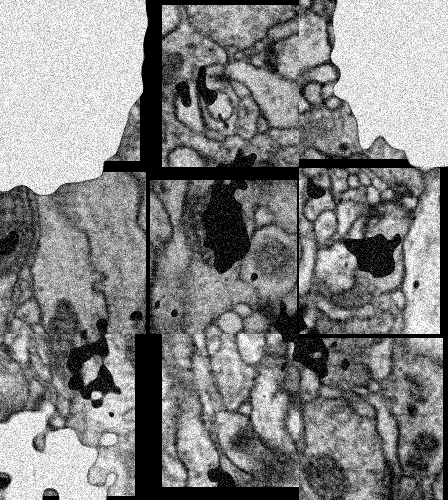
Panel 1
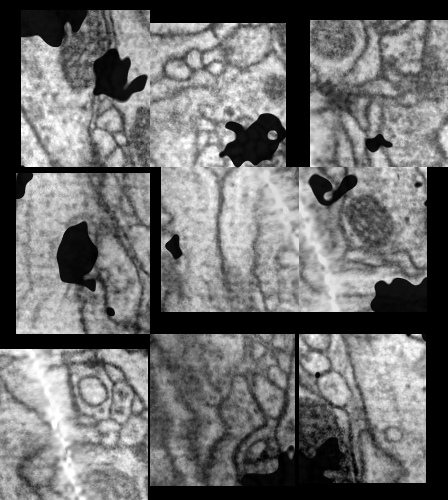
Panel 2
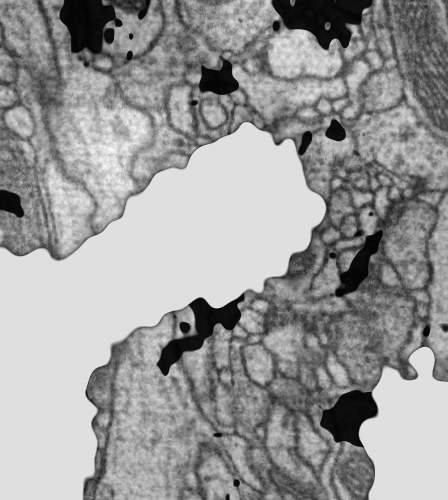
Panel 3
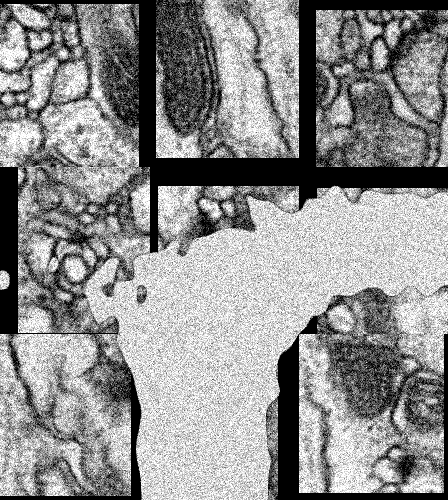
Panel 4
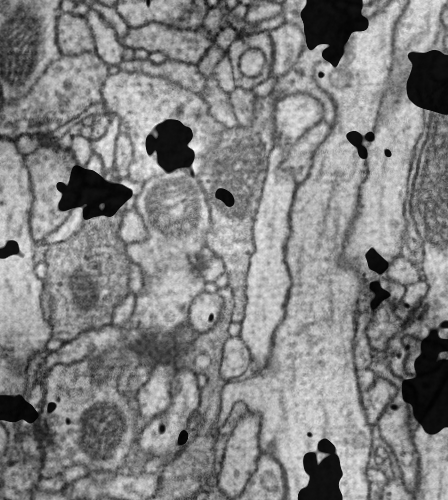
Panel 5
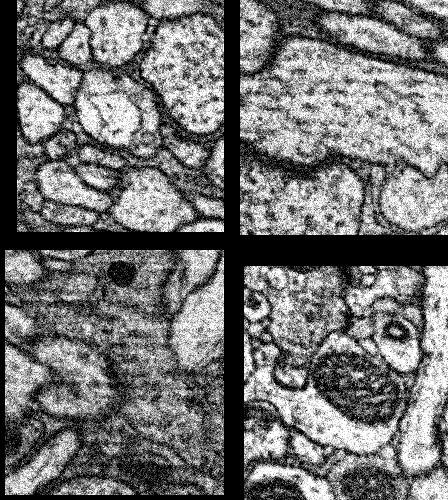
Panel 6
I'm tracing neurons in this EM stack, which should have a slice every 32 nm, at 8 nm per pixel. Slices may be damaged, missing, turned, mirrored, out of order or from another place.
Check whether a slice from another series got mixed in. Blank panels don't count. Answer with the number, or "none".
6

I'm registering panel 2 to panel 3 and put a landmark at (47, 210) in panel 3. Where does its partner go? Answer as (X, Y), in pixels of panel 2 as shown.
(360, 477)

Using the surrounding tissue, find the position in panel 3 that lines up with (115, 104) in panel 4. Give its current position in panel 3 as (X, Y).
(430, 111)

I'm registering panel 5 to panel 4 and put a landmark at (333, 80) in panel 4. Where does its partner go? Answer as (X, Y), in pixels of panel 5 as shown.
(140, 196)

